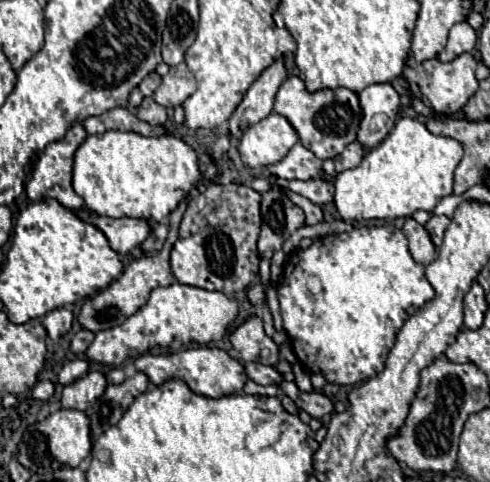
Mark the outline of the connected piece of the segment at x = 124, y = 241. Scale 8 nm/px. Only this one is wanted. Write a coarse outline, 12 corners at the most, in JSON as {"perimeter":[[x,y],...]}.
{"perimeter":[[90,215],[118,253],[138,247],[152,231],[146,219]]}

